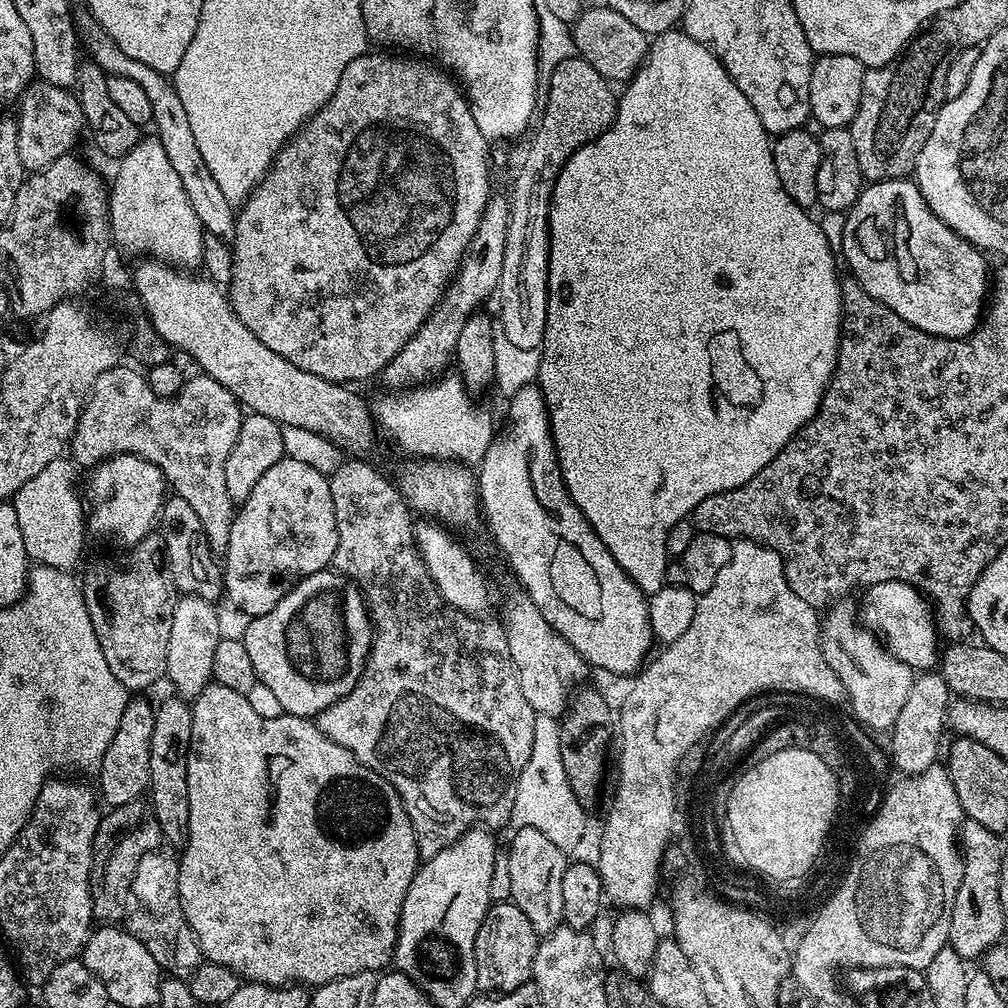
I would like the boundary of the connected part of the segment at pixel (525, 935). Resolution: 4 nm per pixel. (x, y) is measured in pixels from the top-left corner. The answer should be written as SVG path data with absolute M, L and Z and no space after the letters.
M493 902L478 926L476 939L476 986L481 993L513 992L532 979L538 937L530 918L511 902Z

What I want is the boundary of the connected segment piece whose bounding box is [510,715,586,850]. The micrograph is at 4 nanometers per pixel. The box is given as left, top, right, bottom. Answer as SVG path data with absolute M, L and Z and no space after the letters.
M537 715L534 722L534 750L530 750L526 766L516 777L511 827L533 828L546 834L554 846L571 850L579 846L584 836L584 812L585 807L580 805L578 798L574 798L574 790L570 790L566 770L562 767L560 721L555 716Z

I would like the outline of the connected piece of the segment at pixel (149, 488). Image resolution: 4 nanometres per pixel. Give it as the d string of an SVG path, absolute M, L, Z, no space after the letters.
M125 454L101 460L91 472L88 496L86 494L87 503L90 505L90 511L87 513L87 531L109 536L120 544L135 546L143 536L153 531L166 499L166 481L159 464L143 460L141 456Z

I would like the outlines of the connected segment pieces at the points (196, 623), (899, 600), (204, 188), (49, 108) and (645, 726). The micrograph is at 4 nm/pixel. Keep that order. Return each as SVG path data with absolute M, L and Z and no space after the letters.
M181 595L172 611L172 625L170 626L170 642L166 646L166 680L172 683L175 695L183 696L191 702L212 680L214 666L214 650L218 650L218 642L222 639L220 632L220 616L216 613L217 605L211 600L203 600L201 596Z
M901 580L867 585L864 594L864 601L858 604L859 619L876 633L888 653L914 670L935 669L938 664L938 629L928 597Z
M93 30L88 36L88 48L90 59L108 76L121 76L122 78L134 78L146 95L150 97L152 107L151 127L156 128L154 138L162 142L162 150L166 150L166 158L170 158L170 166L178 174L182 182L182 190L186 190L186 198L190 198L190 206L194 206L194 214L198 214L198 222L204 227L209 236L222 236L231 238L236 233L236 212L233 201L218 190L218 182L206 170L206 162L202 162L202 154L198 145L194 142L194 133L190 131L190 121L186 118L186 109L182 106L182 98L178 98L175 87L170 83L169 77L163 72L152 70L142 62L122 54L118 46L104 32Z
M33 82L24 89L19 97L20 116L16 120L16 141L18 142L18 158L22 162L25 173L41 172L60 156L69 155L72 146L85 127L84 115L75 95L67 88L59 88L53 84Z
M743 538L737 539L733 543L730 562L726 562L726 566L722 566L722 571L718 573L718 578L714 578L714 586L710 586L710 590L703 592L699 599L697 599L694 618L690 618L690 627L686 630L686 634L682 634L682 638L678 638L678 642L661 647L659 649L661 651L660 656L653 655L645 663L644 667L635 673L634 679L631 681L633 684L629 686L628 693L625 694L624 701L620 704L620 712L618 708L620 769L616 772L616 793L612 796L612 805L608 808L608 817L604 820L604 829L600 832L600 857L595 857L594 860L600 874L600 881L604 887L604 895L609 905L611 904L617 909L622 910L622 902L626 902L626 898L628 898L626 870L630 870L632 862L638 862L634 858L638 858L640 852L646 854L648 848L652 848L652 852L656 854L658 842L660 840L663 841L664 837L668 834L669 823L672 821L672 793L669 787L671 784L671 768L672 763L680 759L679 755L683 751L690 752L692 750L689 744L686 744L686 738L696 740L696 736L699 736L700 732L706 732L706 728L712 727L712 724L714 724L714 714L726 714L731 717L733 712L730 710L730 698L747 698L747 700L750 700L761 694L801 692L804 696L813 696L817 702L824 702L827 696L835 696L839 702L845 699L846 693L842 682L838 678L838 674L834 674L834 670L830 670L830 666L820 649L821 623L822 620L818 615L817 609L811 608L806 602L802 602L802 598L798 598L798 594L794 594L794 590L790 590L790 582L786 582L784 563L778 558L778 554L774 550L770 550L764 544Z

